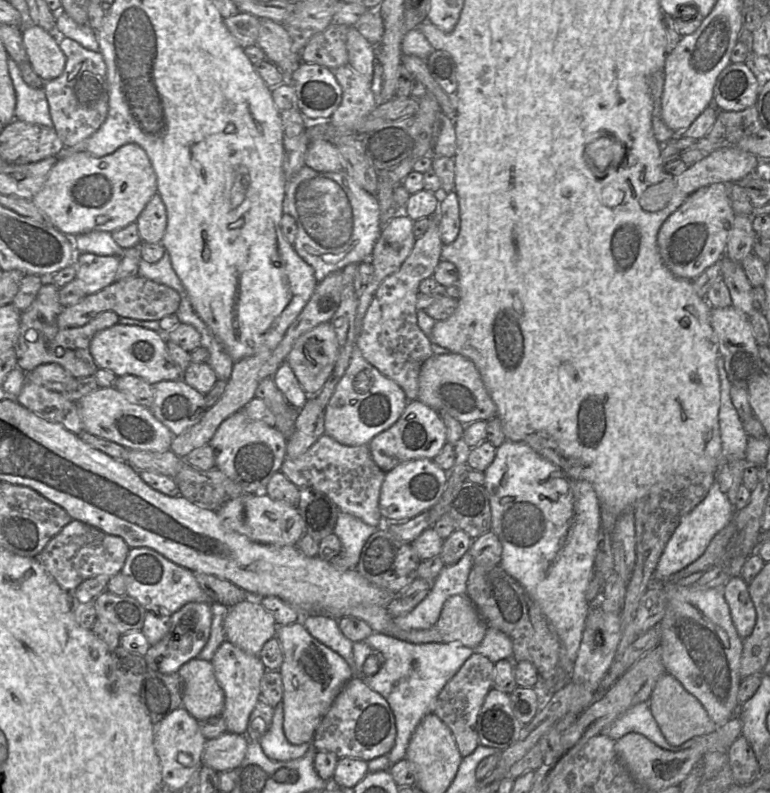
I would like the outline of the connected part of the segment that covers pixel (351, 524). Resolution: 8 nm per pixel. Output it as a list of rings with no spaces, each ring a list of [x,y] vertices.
[[[339,511],[333,533],[339,538],[342,550],[353,561],[354,566],[357,566],[365,543],[377,530],[378,527],[368,525],[351,514]]]

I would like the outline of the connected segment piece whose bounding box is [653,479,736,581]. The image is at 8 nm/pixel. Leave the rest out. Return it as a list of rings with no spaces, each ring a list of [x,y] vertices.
[[[716,479],[706,497],[682,518],[675,529],[658,561],[653,580],[666,581],[696,561],[705,552],[713,537],[732,520],[735,513],[735,507],[728,499],[727,494],[720,490]]]

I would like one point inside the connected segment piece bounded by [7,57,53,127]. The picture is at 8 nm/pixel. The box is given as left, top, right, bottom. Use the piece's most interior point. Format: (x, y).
(31, 107)

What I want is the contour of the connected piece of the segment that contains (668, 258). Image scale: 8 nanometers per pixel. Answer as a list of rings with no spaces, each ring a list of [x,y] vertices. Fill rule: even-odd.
[[[714,183],[689,195],[659,228],[657,246],[665,266],[681,279],[693,280],[723,255],[735,218],[727,183]]]

